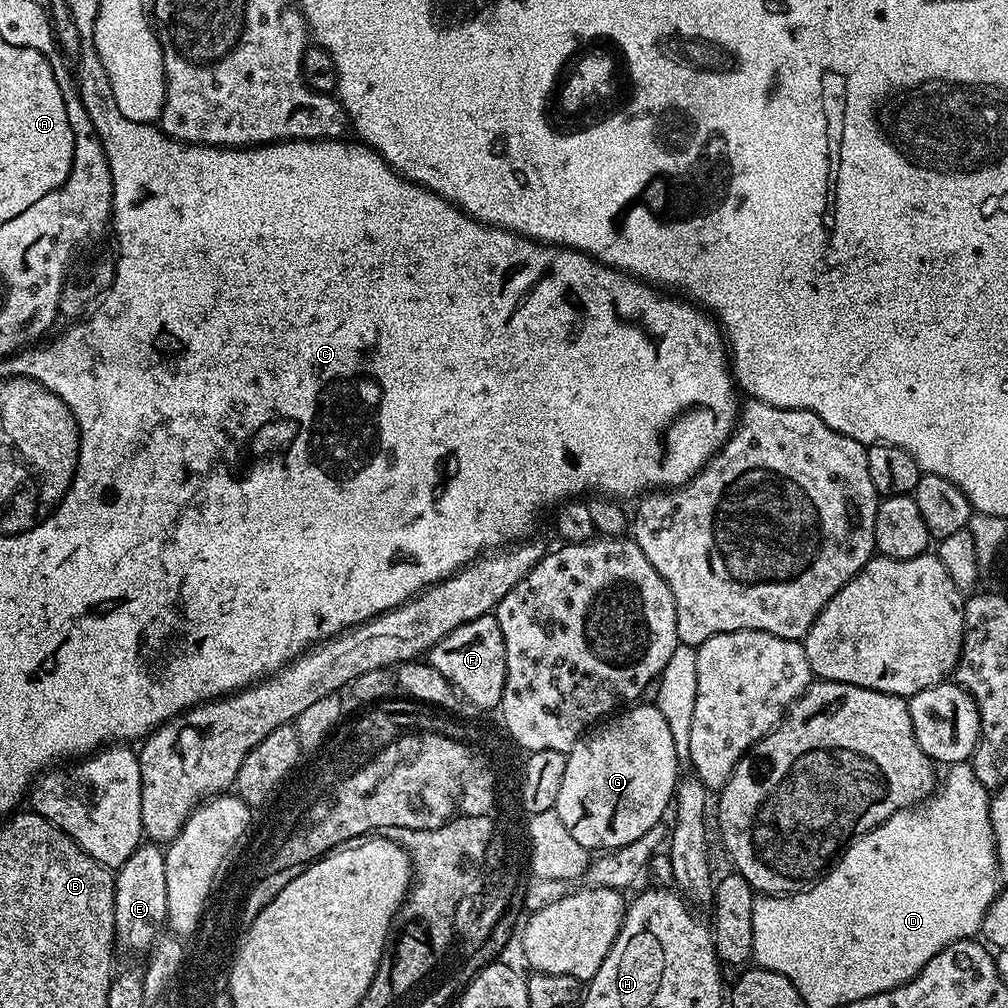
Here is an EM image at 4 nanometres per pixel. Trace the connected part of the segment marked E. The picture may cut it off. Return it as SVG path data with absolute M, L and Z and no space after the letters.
M151 842L140 847L126 858L122 867L115 869L114 879L114 922L116 923L116 944L132 952L147 953L156 936L161 934L168 919L166 910L166 862L165 849Z

